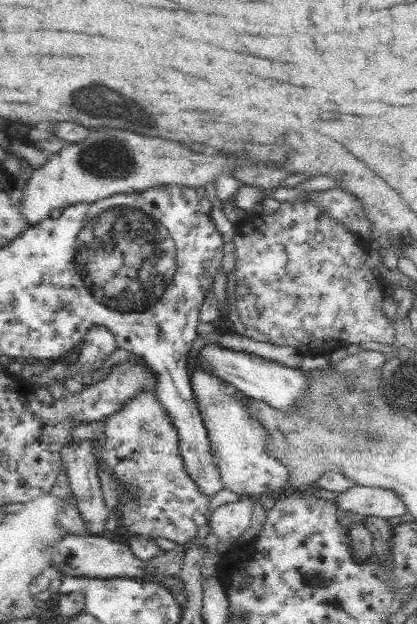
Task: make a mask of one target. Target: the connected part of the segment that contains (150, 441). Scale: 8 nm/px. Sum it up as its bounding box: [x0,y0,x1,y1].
[97,393,209,544]

